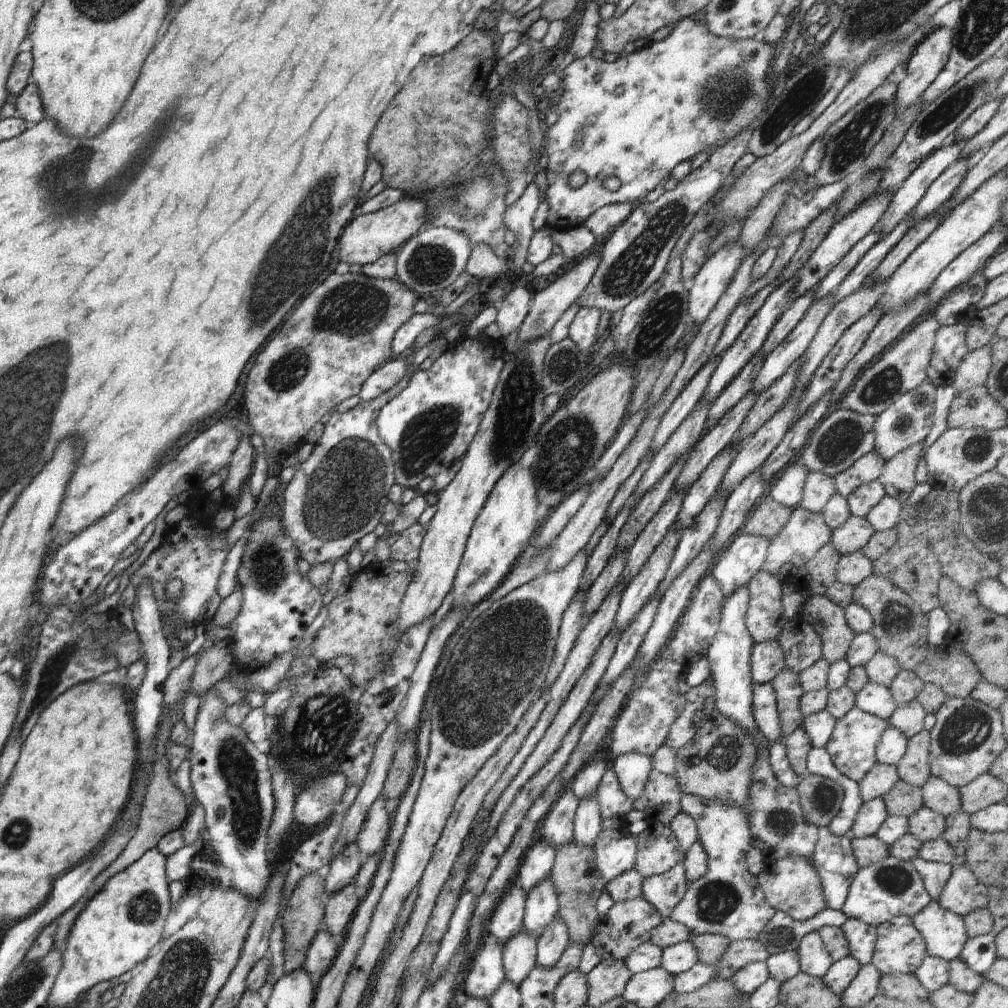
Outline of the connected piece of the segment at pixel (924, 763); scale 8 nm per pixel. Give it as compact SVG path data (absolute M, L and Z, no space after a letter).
M925 729L908 739L908 749L897 765L897 774L902 781L921 788L930 779L930 740Z

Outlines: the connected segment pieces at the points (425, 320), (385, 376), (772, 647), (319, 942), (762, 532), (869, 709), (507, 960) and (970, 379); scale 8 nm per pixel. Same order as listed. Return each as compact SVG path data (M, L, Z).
M414 314L405 324L400 326L392 340L391 350L393 354L402 354L412 350L412 344L415 343L416 338L429 328L434 328L442 318L433 315Z
M402 358L387 361L373 374L370 374L368 379L364 382L358 395L361 402L370 402L384 394L384 392L396 387L405 376L406 372L407 363L405 360L402 360Z
M777 640L754 643L750 664L754 685L771 683L785 666L785 655Z
M326 930L318 932L307 951L303 970L309 976L312 974L324 976L336 959L339 942L339 939L332 937Z
M766 496L762 504L747 516L740 533L772 540L788 524L791 512L788 507Z
M872 682L855 694L855 706L863 712L888 720L897 708L889 688Z
M522 928L517 936L502 946L501 950L505 980L519 988L536 966L536 937Z
M991 344L967 353L951 380L956 393L985 385L992 367L991 357Z

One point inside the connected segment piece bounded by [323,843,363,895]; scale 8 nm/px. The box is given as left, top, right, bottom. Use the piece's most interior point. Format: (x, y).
(344, 868)

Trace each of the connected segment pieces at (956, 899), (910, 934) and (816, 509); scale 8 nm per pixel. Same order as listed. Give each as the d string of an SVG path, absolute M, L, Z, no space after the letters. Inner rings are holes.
M959 860L953 864L950 879L936 902L945 910L964 917L987 907L988 893L987 887L977 882L975 875Z
M908 916L892 917L877 927L871 964L882 975L916 973L926 955L922 934Z
M810 471L807 475L801 507L812 513L822 513L827 506L828 500L836 493L832 477Z

